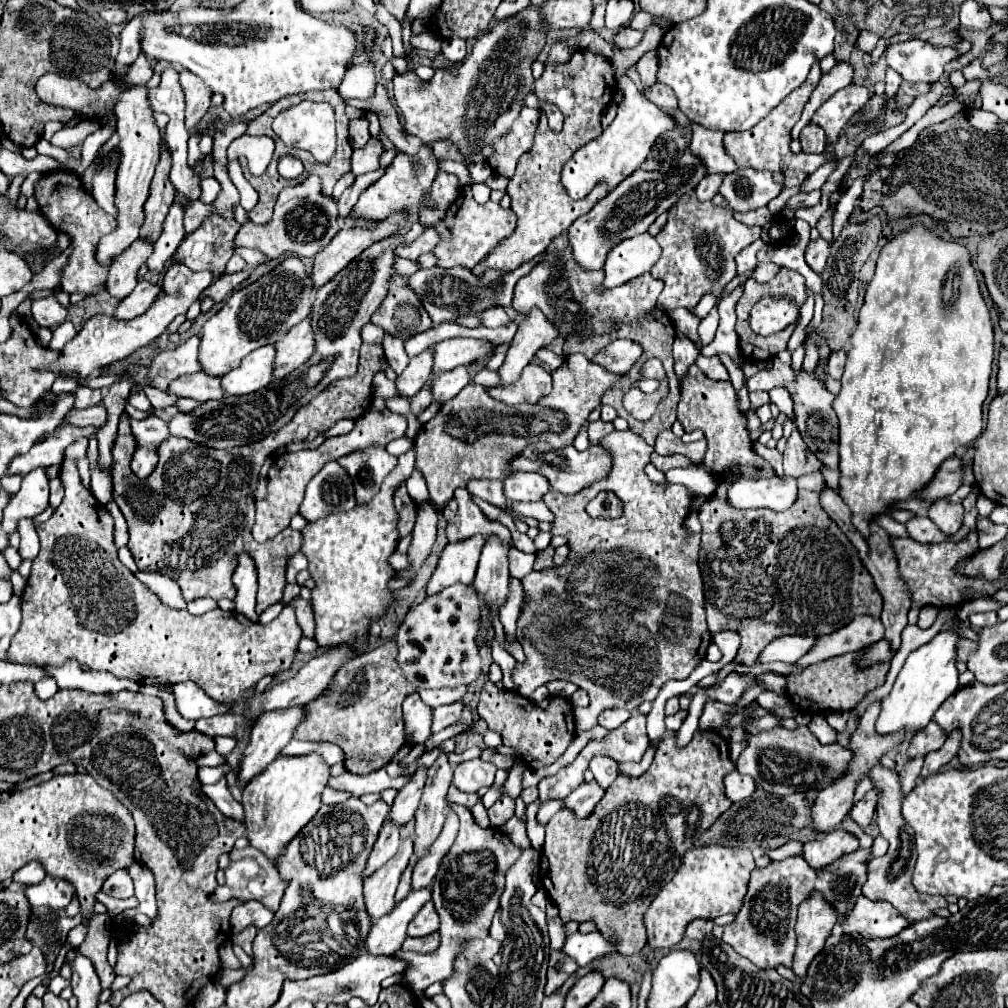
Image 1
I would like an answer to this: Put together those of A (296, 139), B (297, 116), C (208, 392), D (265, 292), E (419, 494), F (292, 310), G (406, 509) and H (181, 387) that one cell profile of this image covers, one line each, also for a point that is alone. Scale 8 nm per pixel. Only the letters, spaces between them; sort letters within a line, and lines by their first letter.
A B
C H
D F
E
G

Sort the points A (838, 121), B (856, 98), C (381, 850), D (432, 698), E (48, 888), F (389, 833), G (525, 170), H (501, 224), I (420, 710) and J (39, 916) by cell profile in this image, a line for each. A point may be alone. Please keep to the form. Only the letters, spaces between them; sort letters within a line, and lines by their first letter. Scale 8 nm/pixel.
A B
C F
D
E
G
H
I
J

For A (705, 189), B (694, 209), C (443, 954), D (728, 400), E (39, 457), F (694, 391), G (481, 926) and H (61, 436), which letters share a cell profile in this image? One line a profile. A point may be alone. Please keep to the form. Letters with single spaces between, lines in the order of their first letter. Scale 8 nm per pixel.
A
B
C G
D F
E H

